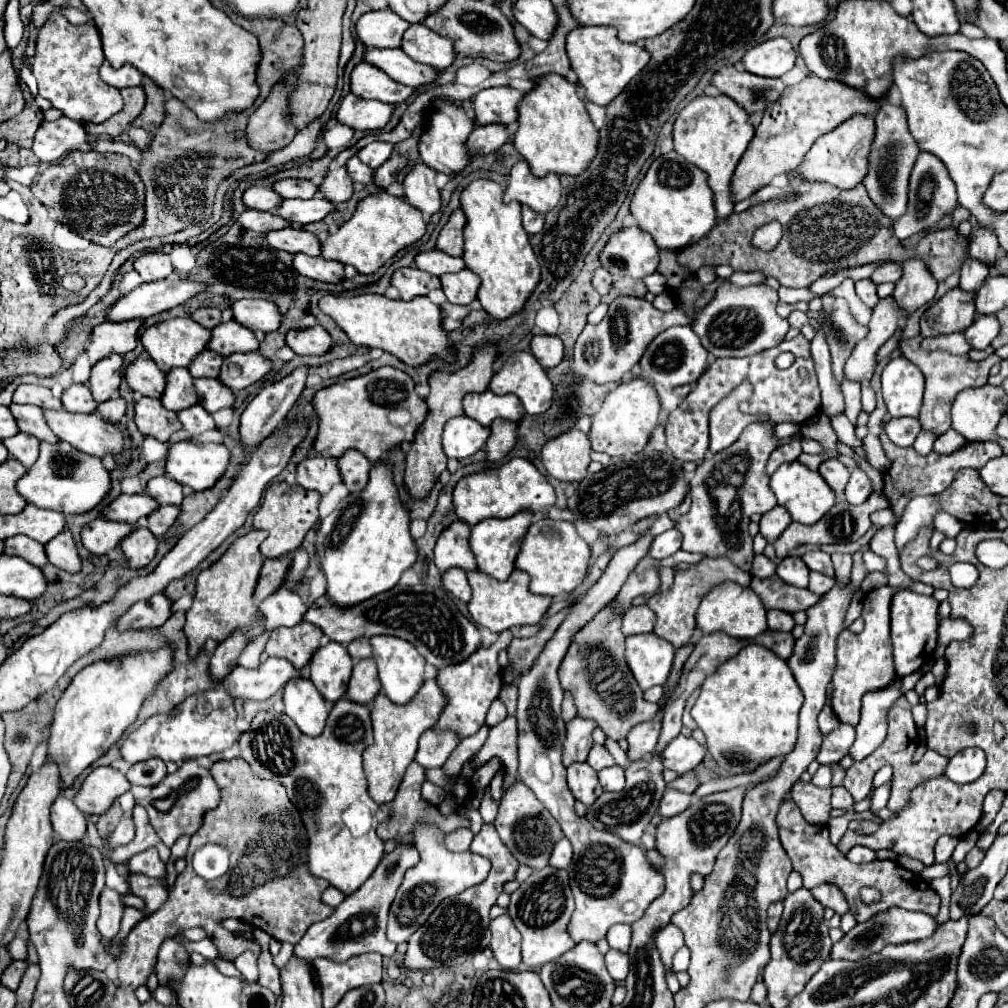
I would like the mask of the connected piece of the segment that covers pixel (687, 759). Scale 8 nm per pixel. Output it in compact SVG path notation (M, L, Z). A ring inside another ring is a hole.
M679 734L661 752L661 762L663 768L675 770L677 774L685 774L695 766L699 766L703 756L705 756L705 748L701 744L697 744L693 738Z

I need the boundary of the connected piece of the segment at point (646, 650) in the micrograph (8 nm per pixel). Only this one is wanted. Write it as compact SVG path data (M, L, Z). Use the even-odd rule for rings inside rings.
M655 632L649 634L635 634L627 638L627 650L625 650L627 664L639 682L643 690L665 684L675 658L675 648Z

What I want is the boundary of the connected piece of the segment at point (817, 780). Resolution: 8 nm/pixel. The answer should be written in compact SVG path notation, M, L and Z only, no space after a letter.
M819 766L819 770L817 770L817 774L813 776L811 784L821 786L821 788L829 788L829 786L831 786L831 770L829 770L829 766Z

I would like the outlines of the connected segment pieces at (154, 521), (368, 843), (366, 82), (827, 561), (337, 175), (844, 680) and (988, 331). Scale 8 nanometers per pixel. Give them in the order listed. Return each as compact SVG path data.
M159 506L155 512L151 512L147 516L147 524L149 524L149 530L155 534L155 536L163 536L165 530L175 522L179 514L179 508L175 506Z
M339 698L327 718L325 730L319 736L305 736L287 714L259 712L251 730L239 738L241 758L261 778L277 778L287 788L291 802L299 808L309 832L309 870L325 878L343 894L355 892L377 868L385 854L385 842L367 832L353 836L341 814L349 804L363 802L377 812L377 804L367 792L367 780L361 768L361 754L373 742L369 708L365 704Z
M361 62L351 72L351 92L359 98L373 98L385 104L399 104L413 92L413 88L403 86L391 80L379 68Z
M813 550L813 552L805 552L801 558L803 558L803 562L807 564L809 570L821 572L821 574L831 576L831 578L835 576L833 564L831 564L831 556L829 556L829 554L825 554L825 552L821 552L821 550Z
M343 166L339 168L329 168L323 182L319 184L319 194L327 198L331 204L339 204L351 198L353 188L351 188L351 178L347 176L347 170Z
M883 586L883 588L867 592L863 598L865 630L861 634L843 630L837 638L837 668L831 678L831 684L833 684L831 708L841 718L841 722L857 726L859 710L861 710L861 696L869 690L885 688L897 676L895 666L893 666L891 638L889 638L889 604L895 590L899 588Z
M981 316L977 318L965 332L965 340L971 344L975 350L985 350L991 340L999 334L999 322L995 316Z

